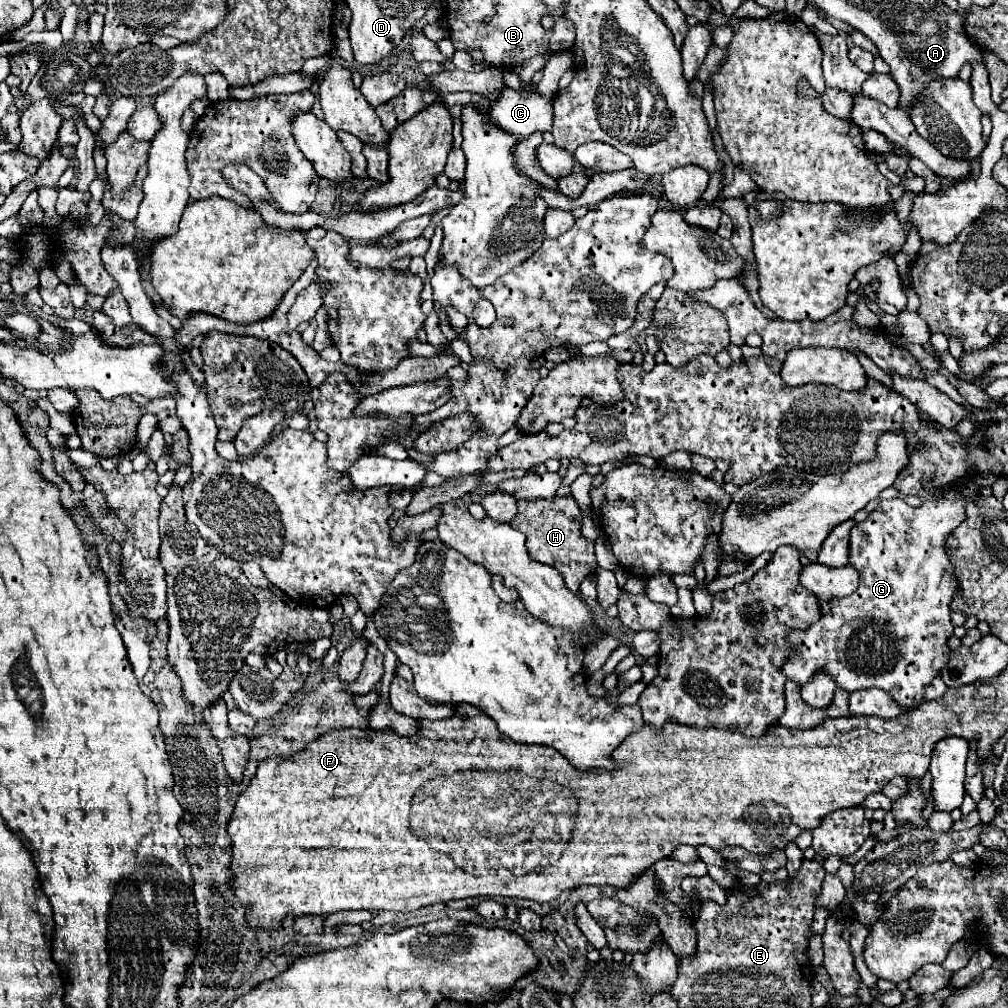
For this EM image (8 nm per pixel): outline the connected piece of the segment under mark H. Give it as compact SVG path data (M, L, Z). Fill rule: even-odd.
M571 495L553 497L553 499L519 499L517 513L511 519L511 527L525 533L527 547L533 559L557 567L565 575L565 585L571 591L579 591L579 585L585 577L597 571L595 543L581 533L581 509L577 507Z

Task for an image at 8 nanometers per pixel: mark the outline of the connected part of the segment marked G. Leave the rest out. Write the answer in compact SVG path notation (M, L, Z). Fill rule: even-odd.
M903 499L881 501L879 507L851 531L849 563L853 563L859 573L859 589L847 597L831 599L831 611L821 615L821 619L809 629L787 631L785 641L789 655L781 665L781 673L803 687L823 671L837 683L837 687L849 689L849 693L879 687L887 691L899 707L915 709L923 701L927 685L941 675L941 669L951 657L949 639L955 629L951 621L951 601L961 589L955 579L947 537L963 519L965 501L961 499L941 499L937 503L923 503L921 507L909 507Z

